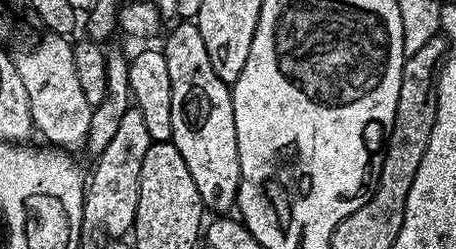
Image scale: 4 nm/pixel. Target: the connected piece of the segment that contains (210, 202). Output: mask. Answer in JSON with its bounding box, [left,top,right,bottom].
[162,22,240,214]

